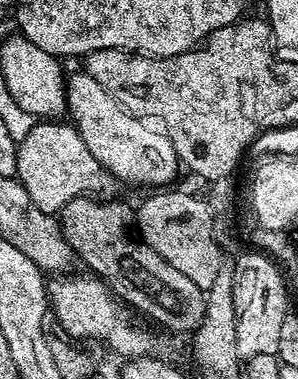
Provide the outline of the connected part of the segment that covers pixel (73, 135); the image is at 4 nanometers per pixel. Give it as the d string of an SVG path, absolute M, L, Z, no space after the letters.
M38 121L33 129L17 144L18 172L17 180L28 189L28 197L44 213L57 216L73 199L98 196L110 197L116 186L116 180L92 157L88 145L72 125L62 121Z

